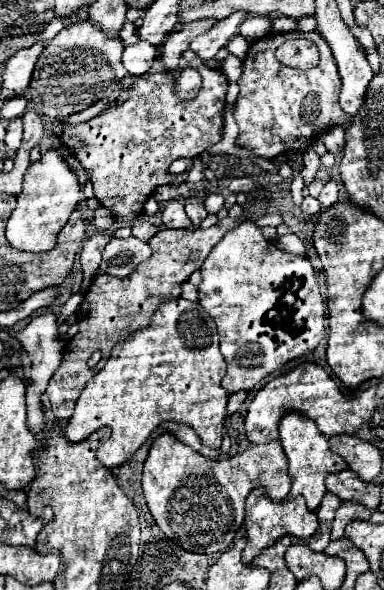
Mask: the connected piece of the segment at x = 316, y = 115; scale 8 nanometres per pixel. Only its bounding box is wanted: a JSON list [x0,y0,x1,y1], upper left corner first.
[235,32,351,158]

